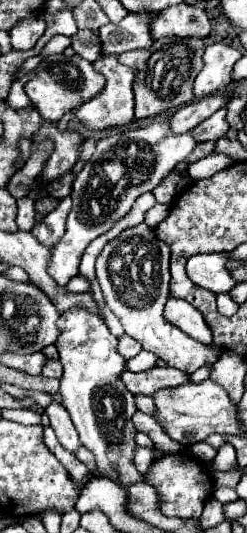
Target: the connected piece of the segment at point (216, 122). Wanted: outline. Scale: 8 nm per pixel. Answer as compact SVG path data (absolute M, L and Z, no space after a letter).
M221 107L217 113L213 113L209 119L201 121L197 127L195 127L195 139L199 143L203 141L217 141L219 137L223 137L227 131L229 131L229 125L227 125L227 107Z

